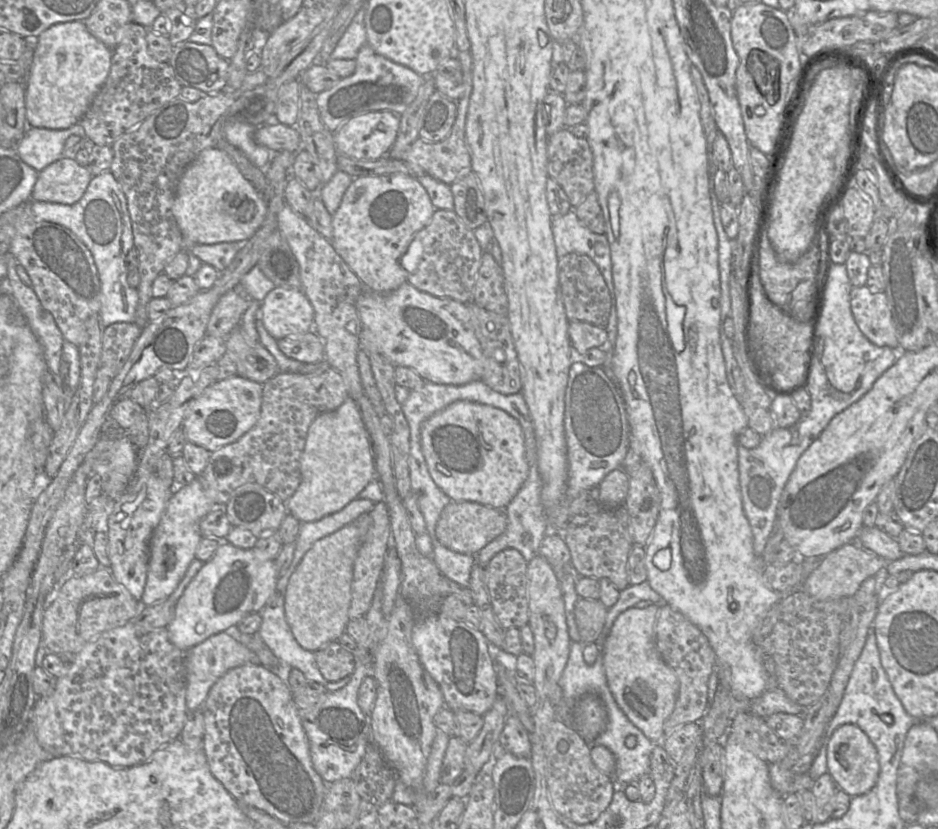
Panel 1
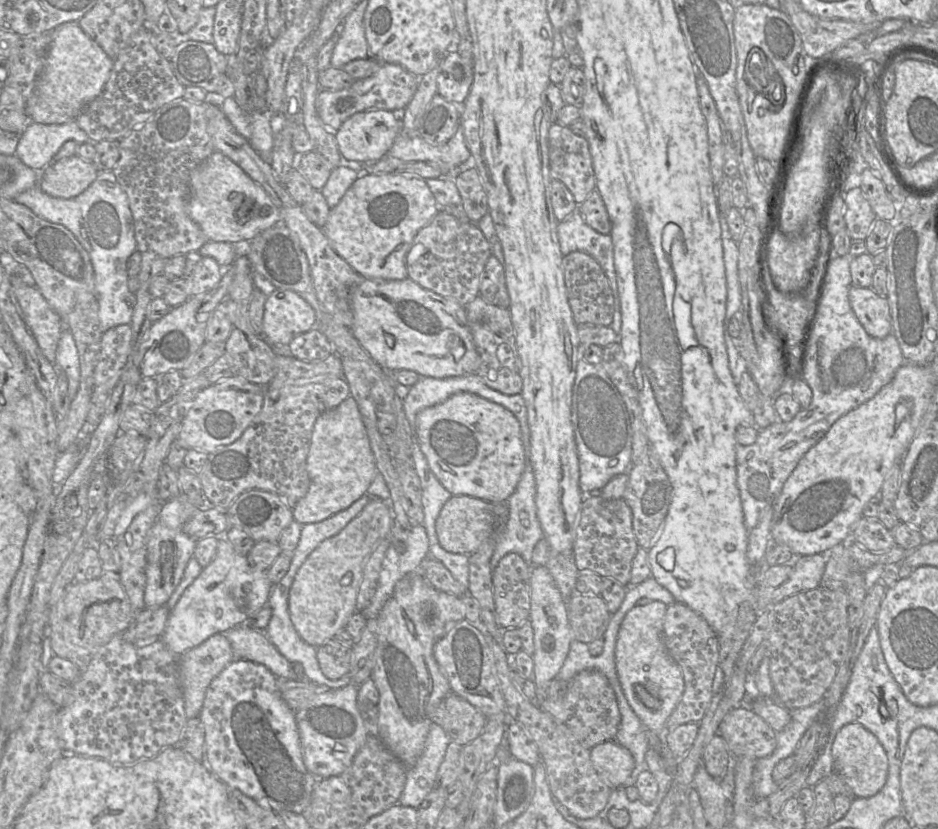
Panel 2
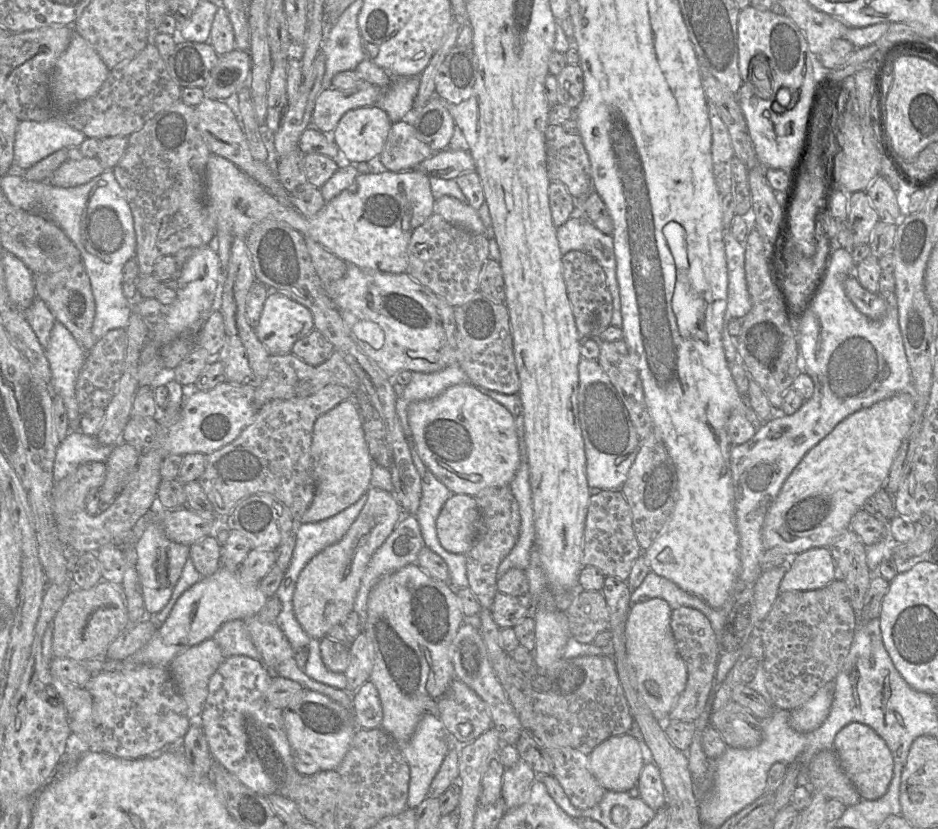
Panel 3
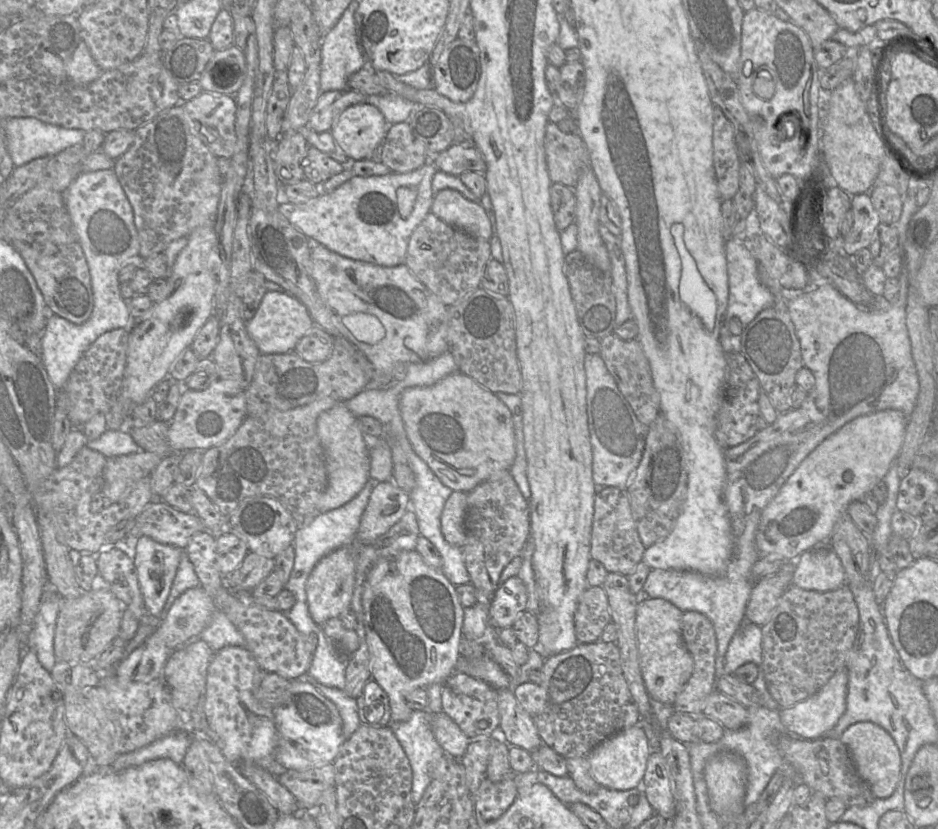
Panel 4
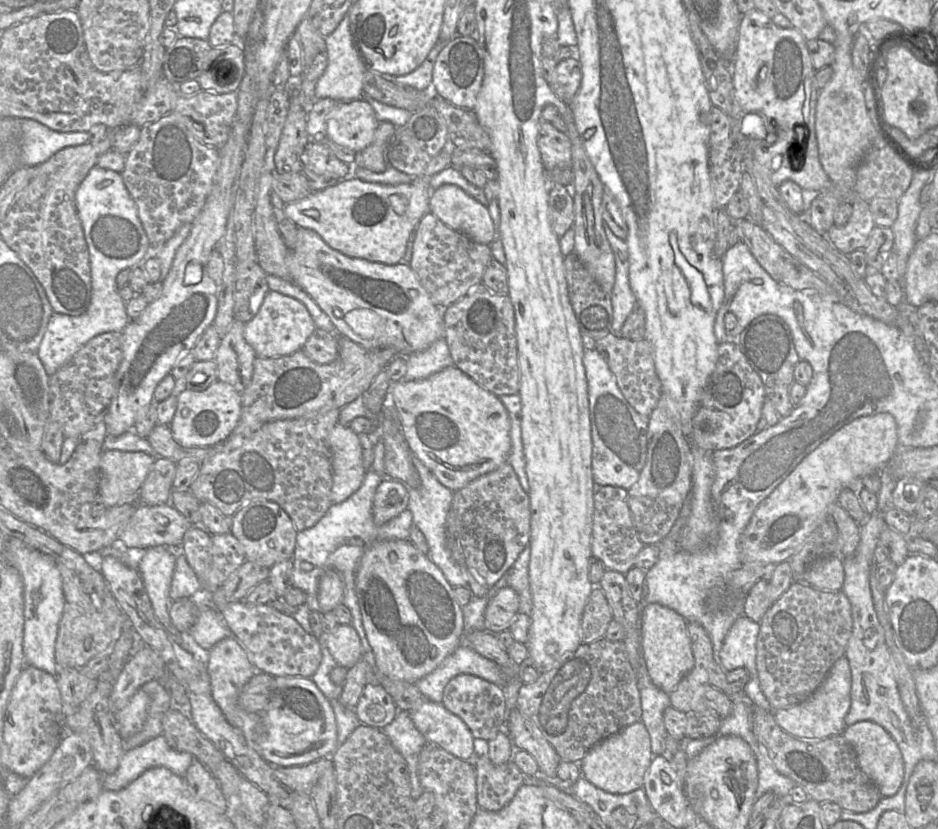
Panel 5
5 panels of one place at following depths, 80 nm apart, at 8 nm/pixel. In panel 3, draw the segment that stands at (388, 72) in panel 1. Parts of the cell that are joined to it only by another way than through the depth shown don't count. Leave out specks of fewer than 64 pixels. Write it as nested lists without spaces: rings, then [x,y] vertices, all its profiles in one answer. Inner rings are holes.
[[[371,85],[357,92],[326,88],[318,94],[311,125],[330,135],[342,116],[349,110],[376,105],[388,87]]]

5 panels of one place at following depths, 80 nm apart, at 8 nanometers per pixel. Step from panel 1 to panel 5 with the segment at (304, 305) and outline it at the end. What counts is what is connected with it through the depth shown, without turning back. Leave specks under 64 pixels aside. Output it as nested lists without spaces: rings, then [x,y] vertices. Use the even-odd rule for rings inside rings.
[[[268,291],[256,315],[245,323],[244,338],[257,357],[272,358],[290,355],[301,350],[316,329],[303,303],[277,291]]]

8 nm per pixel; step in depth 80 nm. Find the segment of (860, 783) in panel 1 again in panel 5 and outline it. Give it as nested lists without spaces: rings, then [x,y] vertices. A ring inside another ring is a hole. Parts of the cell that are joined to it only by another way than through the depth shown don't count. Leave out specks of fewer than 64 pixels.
[[[868,720],[847,726],[842,736],[854,748],[860,768],[878,786],[882,797],[895,795],[904,779],[904,761],[892,736],[882,726]]]

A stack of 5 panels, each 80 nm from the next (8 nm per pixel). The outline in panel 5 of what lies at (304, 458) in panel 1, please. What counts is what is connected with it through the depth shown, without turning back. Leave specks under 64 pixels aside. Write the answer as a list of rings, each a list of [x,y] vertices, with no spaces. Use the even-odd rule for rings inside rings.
[[[337,423],[330,431],[331,501],[341,503],[356,492],[366,475],[362,447],[358,435],[349,426]]]

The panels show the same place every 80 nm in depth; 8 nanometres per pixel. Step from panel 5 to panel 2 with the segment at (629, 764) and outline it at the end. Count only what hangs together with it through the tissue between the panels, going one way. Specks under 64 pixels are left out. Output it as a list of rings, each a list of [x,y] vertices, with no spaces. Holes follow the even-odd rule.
[[[609,740],[594,746],[590,753],[593,767],[613,789],[623,788],[633,782],[636,775],[635,762],[627,748]]]

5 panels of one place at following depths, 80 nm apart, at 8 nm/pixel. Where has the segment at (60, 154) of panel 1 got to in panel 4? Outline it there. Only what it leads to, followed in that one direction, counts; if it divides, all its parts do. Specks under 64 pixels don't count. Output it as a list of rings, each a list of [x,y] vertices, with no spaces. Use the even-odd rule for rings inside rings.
[[[34,117],[8,118],[3,123],[7,149],[15,167],[81,144],[86,133],[44,123]]]

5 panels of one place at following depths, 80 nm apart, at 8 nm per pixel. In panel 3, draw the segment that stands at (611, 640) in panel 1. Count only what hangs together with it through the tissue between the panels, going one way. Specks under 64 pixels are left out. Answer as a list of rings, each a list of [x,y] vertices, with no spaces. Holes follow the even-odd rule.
[[[650,598],[631,605],[625,627],[626,653],[635,670],[638,692],[653,716],[665,722],[687,683],[687,667],[679,655],[671,629],[670,605],[661,598]]]

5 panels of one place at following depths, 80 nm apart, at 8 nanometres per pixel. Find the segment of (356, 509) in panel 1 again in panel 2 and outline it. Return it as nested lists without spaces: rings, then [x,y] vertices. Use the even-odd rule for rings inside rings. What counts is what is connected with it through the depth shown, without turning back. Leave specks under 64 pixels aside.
[[[364,495],[351,506],[331,517],[315,523],[302,525],[300,539],[295,548],[288,570],[299,570],[309,554],[324,540],[338,534],[352,519],[354,519],[370,501],[370,496]]]

